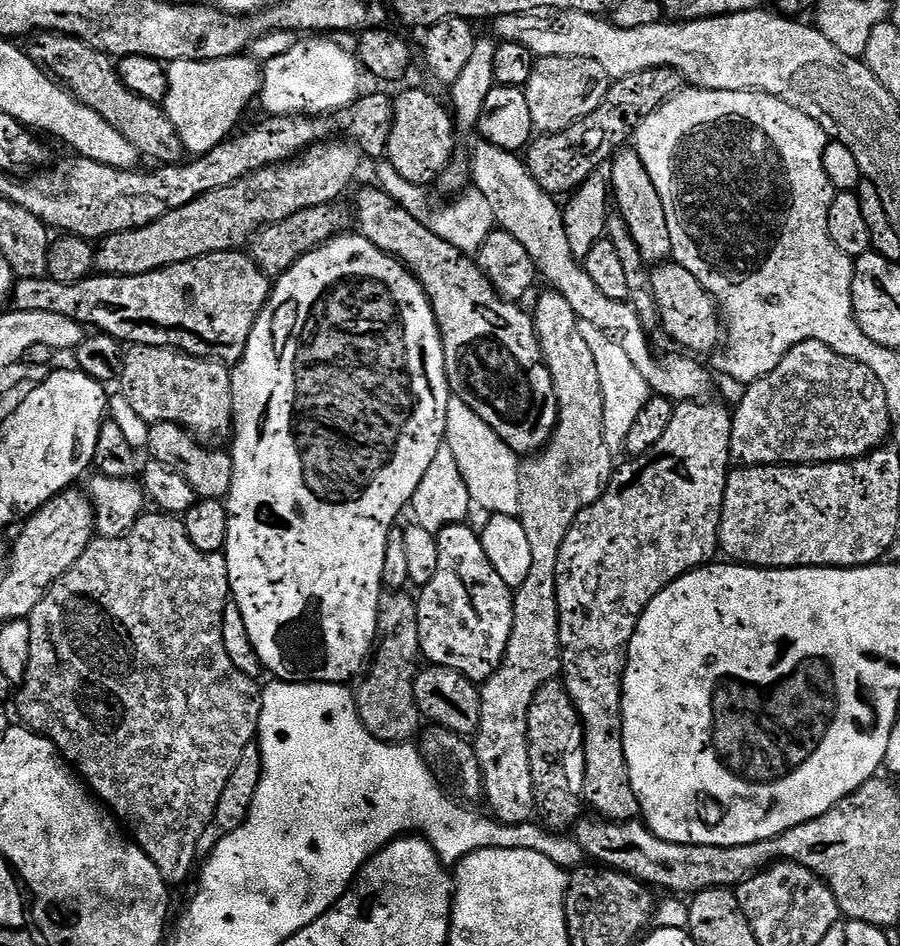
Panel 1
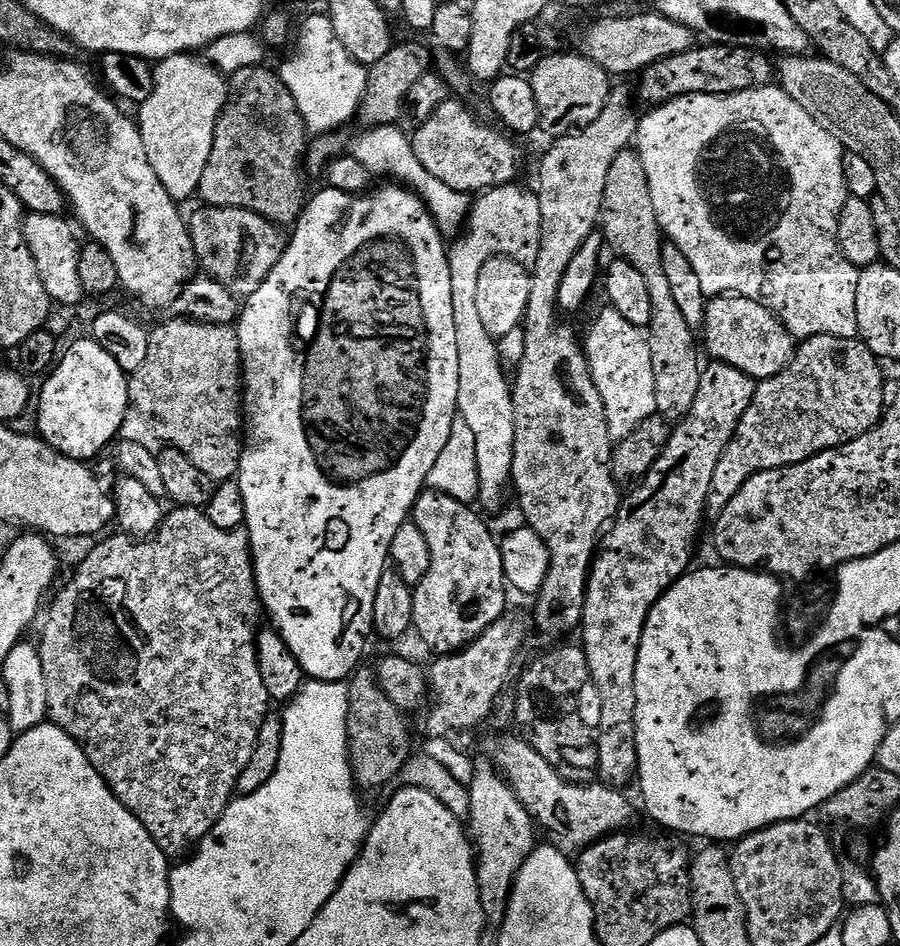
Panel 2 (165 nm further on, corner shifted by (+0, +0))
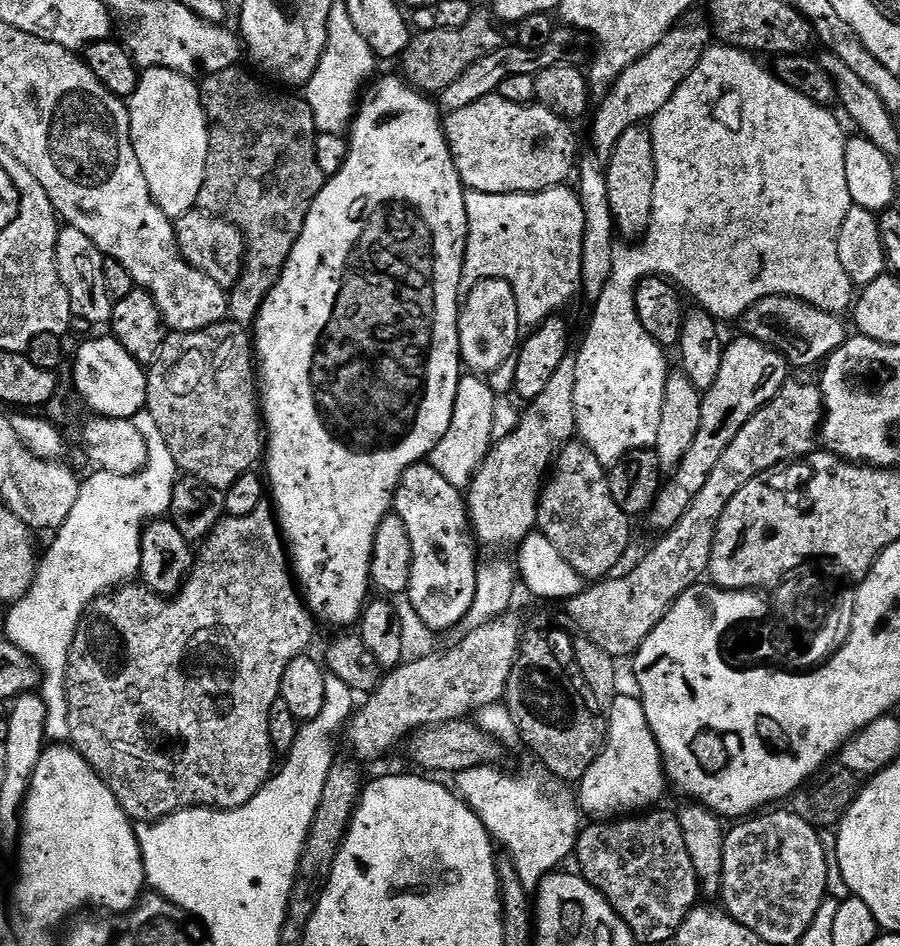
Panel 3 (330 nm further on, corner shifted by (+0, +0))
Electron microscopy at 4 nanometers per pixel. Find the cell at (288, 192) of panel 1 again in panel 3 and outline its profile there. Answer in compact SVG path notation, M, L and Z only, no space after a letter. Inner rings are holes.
M473 11L470 22L458 30L434 28L429 32L417 31L411 37L403 55L399 57L398 64L404 67L403 79L411 84L417 92L425 94L439 94L450 86L465 70L470 70L474 62L478 62L486 54L498 50L505 43L500 33L501 25L491 11Z

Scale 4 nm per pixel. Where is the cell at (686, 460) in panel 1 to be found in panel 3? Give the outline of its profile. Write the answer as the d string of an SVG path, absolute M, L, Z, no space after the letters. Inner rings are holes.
M743 334L737 335L737 337L733 344L731 341L724 349L722 370L718 370L718 379L714 382L714 386L710 386L710 390L703 393L702 426L698 426L698 435L694 437L694 443L690 445L690 450L686 450L686 458L682 458L676 471L663 481L660 492L657 494L655 502L652 503L652 508L646 514L646 521L648 520L650 527L657 528L657 533L663 534L670 531L678 522L678 518L682 518L682 514L686 514L690 502L694 502L694 494L698 494L698 490L702 490L702 485L706 482L708 475L713 472L718 458L722 458L726 446L730 446L730 442L734 442L734 438L738 438L738 430L742 430L742 426L746 426L746 422L750 422L750 418L754 418L754 414L758 414L758 410L762 406L770 403L778 394L781 386L789 379L790 365L784 359L783 352L776 352L762 342L752 340Z

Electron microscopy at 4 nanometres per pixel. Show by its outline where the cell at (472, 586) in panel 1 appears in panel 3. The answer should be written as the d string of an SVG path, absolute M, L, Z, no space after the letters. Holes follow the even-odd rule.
M421 462L410 466L402 474L392 506L395 516L402 518L406 534L410 534L412 565L406 601L412 607L413 614L432 632L448 632L460 623L463 625L474 606L476 587L480 584L478 567L476 568L478 544L473 536L472 522L468 519L465 493L450 486L450 482L446 482L446 478L442 478L442 474L438 474L438 470L434 470L431 463Z

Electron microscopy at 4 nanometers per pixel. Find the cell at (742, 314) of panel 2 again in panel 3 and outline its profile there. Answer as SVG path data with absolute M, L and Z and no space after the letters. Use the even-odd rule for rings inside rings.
M767 296L754 306L750 306L739 317L739 331L752 340L762 342L776 352L783 352L784 359L793 369L819 365L828 359L828 355L843 346L850 335L850 328L844 325L843 315L827 312L808 304L805 300L796 300L792 296Z

